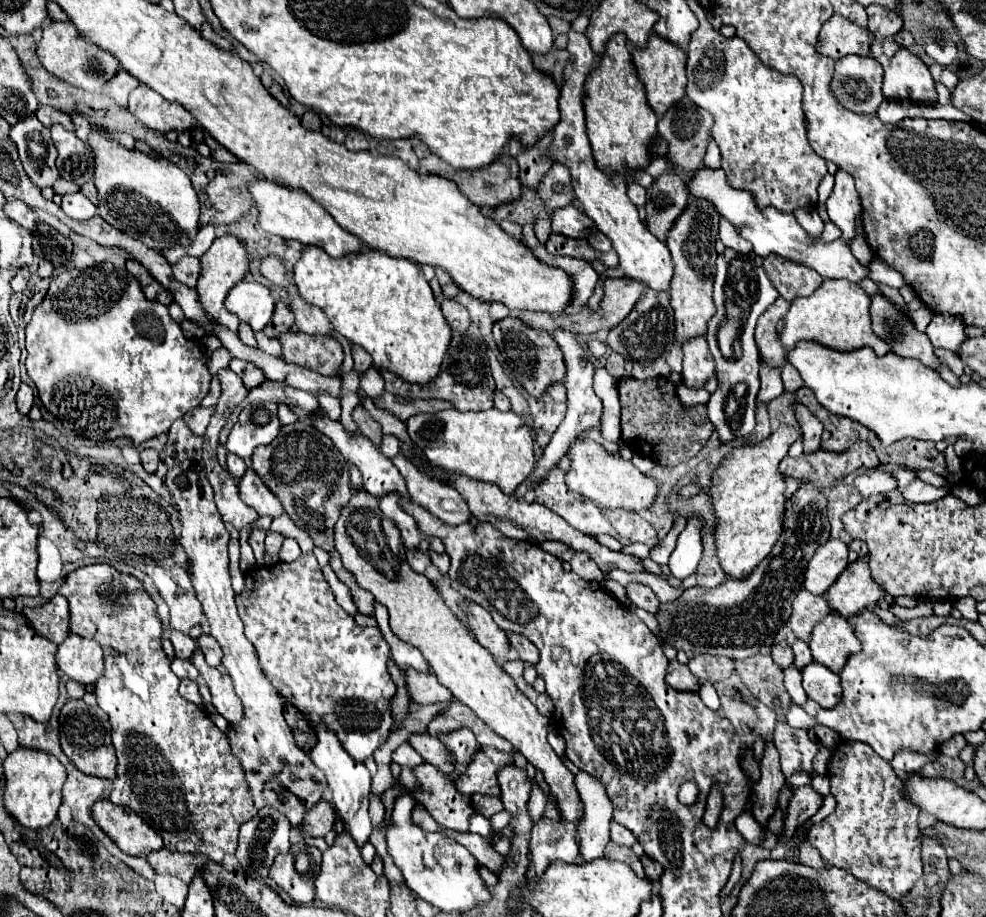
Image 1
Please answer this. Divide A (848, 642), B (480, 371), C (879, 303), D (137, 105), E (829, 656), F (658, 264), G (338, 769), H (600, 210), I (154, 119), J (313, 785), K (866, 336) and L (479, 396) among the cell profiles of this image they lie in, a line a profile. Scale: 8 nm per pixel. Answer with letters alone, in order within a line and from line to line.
A E
B L
C
D I
F H
G
J
K

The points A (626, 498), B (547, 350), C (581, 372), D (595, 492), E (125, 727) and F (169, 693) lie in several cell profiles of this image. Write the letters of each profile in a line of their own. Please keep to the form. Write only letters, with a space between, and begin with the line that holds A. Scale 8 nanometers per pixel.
A D
B
C
E F

